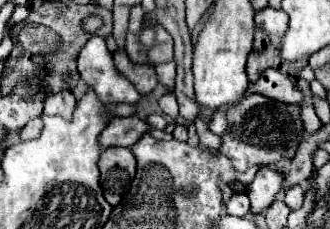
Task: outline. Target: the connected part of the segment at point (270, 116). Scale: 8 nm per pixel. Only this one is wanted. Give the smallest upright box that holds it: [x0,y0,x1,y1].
[220,93,304,173]

